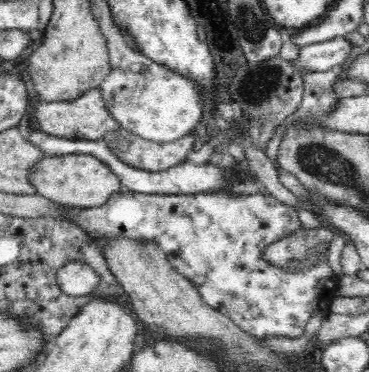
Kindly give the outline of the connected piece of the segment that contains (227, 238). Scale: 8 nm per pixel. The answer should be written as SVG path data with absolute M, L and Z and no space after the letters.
M122 189L114 192L102 206L92 208L64 207L64 217L69 222L96 238L126 237L136 240L154 241L168 255L172 267L192 282L201 297L212 309L228 316L243 332L260 340L262 338L300 338L310 318L320 314L320 302L325 296L331 300L339 283L329 265L329 259L321 256L305 269L286 271L272 265L262 257L262 250L282 238L292 236L302 228L298 212L294 207L281 203L273 195L257 193L235 194L221 190L198 194L142 194Z

